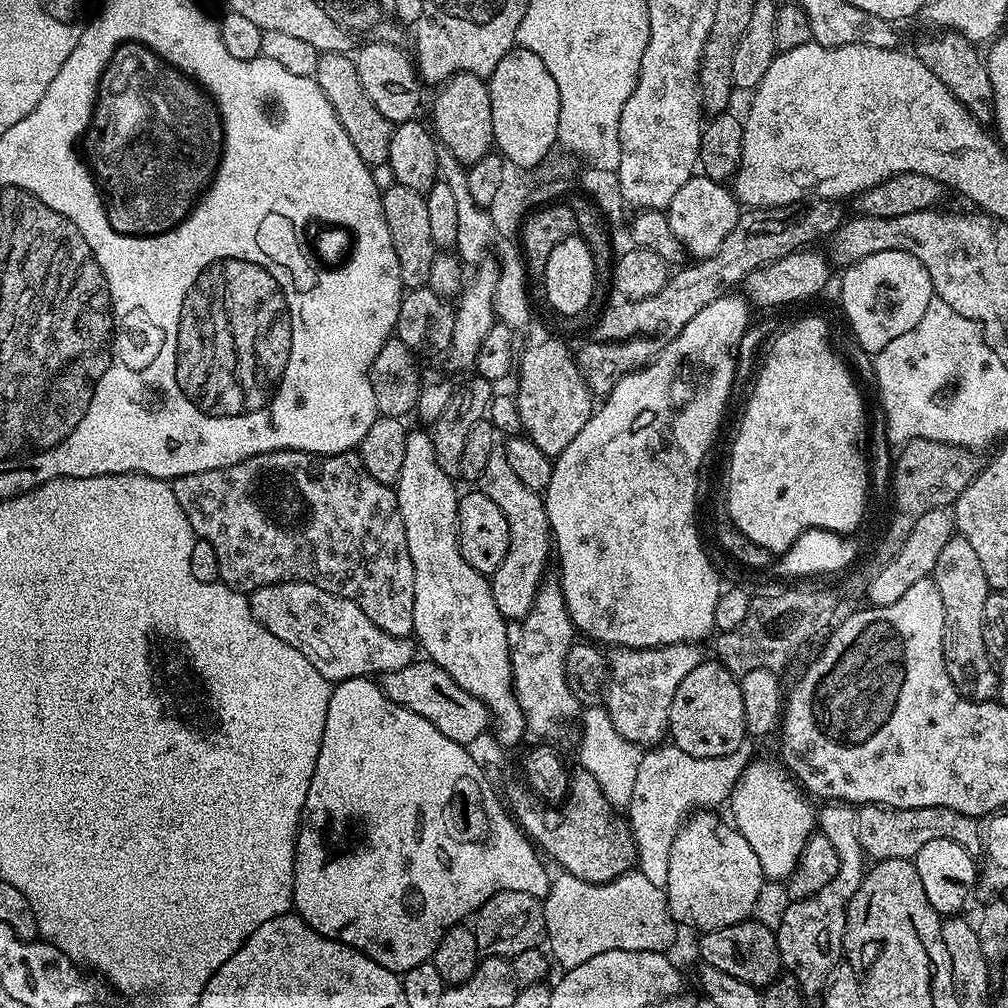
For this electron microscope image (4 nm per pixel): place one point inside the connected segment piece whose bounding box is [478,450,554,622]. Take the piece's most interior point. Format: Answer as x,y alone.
514,585

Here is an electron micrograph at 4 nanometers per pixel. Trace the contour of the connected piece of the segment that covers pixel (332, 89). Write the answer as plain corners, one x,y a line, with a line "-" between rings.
321,52
314,79
322,94
326,94
330,106
334,106
334,114
338,114
338,122
342,122
342,130
350,134
350,142
354,142
354,150
358,150
362,162
370,166
386,164
394,125
386,118
382,118
378,106
374,106
370,98
366,98
366,90
362,90
362,82
358,82
355,59
342,52

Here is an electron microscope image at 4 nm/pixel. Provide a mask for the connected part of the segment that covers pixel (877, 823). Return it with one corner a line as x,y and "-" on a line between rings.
862,804
856,808
858,842
865,857
873,861
902,858
912,860
934,838
946,838
958,842
973,858
984,850
982,828
977,817
967,816
942,806
922,806
921,808
887,808
884,804

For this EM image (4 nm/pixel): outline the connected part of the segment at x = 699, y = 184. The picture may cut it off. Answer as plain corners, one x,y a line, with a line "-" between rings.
693,174
686,186
674,194
666,211
670,230
683,242
685,253
692,255
693,252
694,257
703,258
714,255
718,246
722,246
726,234
734,230
742,205
721,181
711,180
703,174

